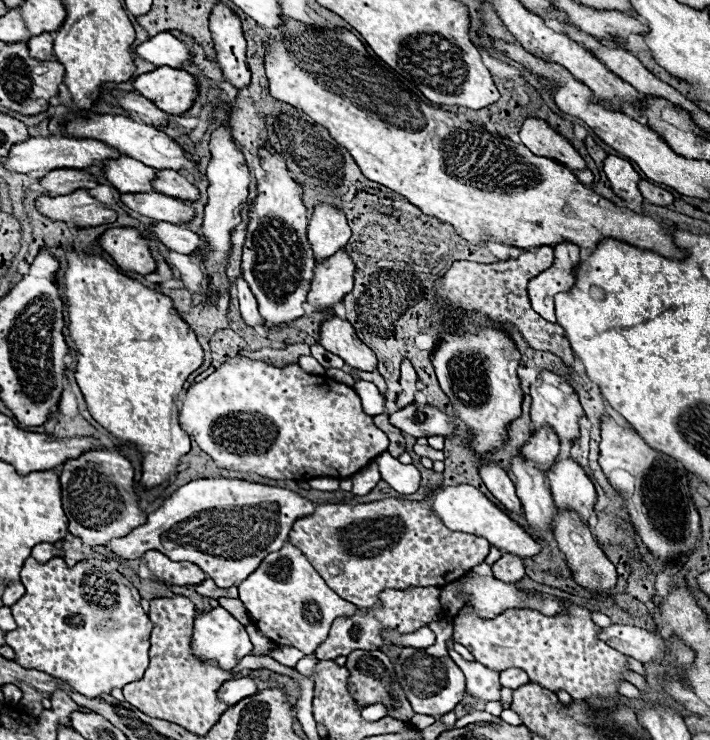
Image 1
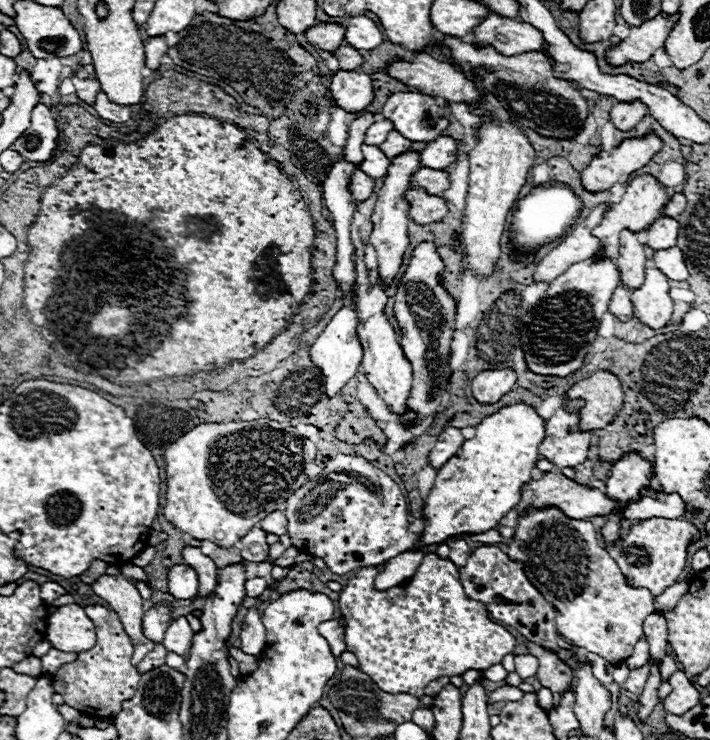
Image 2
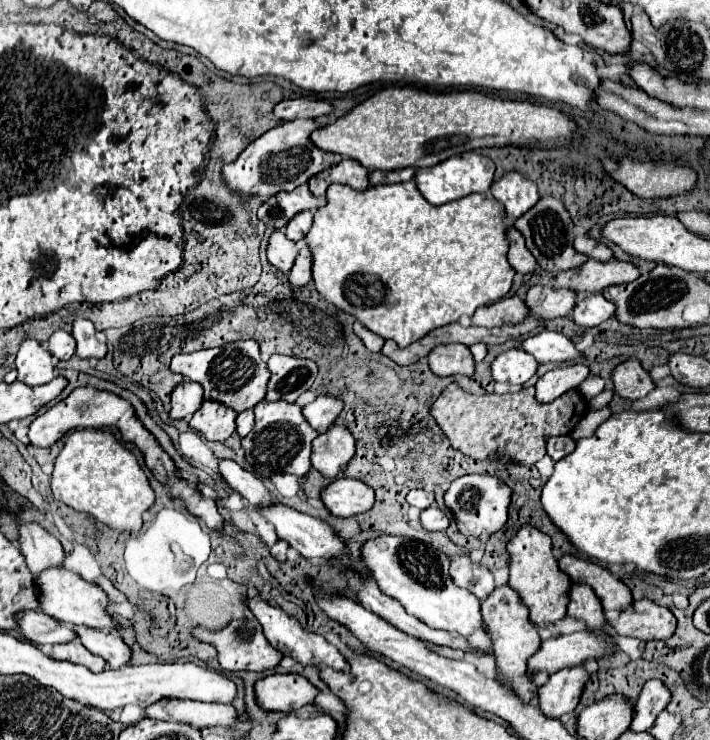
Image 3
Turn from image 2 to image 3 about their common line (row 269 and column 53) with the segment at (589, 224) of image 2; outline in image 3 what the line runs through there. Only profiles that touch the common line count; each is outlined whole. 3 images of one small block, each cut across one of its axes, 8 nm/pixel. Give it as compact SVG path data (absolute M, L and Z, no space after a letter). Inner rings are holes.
M34 522L20 526L20 550L34 576L46 568L64 564L64 548L60 540Z

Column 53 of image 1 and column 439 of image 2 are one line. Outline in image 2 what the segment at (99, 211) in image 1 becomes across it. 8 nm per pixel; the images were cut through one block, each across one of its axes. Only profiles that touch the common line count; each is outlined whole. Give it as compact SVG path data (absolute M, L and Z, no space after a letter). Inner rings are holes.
M408 190L404 194L406 202L410 204L410 210L408 210L408 216L410 220L414 220L416 224L430 224L430 222L436 222L436 220L442 220L448 212L446 208L446 202L444 198L440 196L434 196L434 194L428 194L424 190Z

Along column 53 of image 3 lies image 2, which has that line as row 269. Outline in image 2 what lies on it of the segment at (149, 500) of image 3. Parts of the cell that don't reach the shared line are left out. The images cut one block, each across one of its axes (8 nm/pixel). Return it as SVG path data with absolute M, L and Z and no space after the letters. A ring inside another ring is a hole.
M482 120L476 148L470 152L470 176L468 196L464 210L464 232L462 242L468 248L468 262L478 276L486 276L494 270L494 262L500 256L500 236L510 208L514 206L520 188L526 184L526 176L534 166L536 152L530 146L524 132L512 124L498 124Z

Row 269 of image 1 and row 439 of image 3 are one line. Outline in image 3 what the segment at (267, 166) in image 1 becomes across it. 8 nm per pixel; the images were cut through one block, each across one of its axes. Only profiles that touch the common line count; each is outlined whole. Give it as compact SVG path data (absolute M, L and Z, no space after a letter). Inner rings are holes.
M262 400L254 406L256 426L254 430L242 438L242 448L246 452L246 460L252 464L254 472L262 478L272 478L274 474L294 474L304 476L310 468L310 448L312 440L318 436L316 430L302 416L302 408L298 404L288 402L266 402Z

